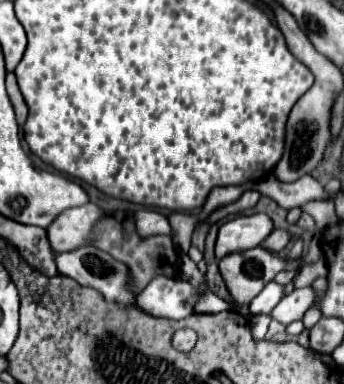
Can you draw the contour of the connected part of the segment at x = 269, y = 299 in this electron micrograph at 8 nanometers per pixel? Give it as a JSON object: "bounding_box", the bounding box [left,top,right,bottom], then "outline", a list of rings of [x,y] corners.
{"bounding_box":[250,282,284,316],"outline":[[[270,282],[266,284],[266,288],[250,302],[250,314],[252,316],[260,316],[260,314],[268,314],[282,298],[282,292],[284,288],[276,282]]]}

